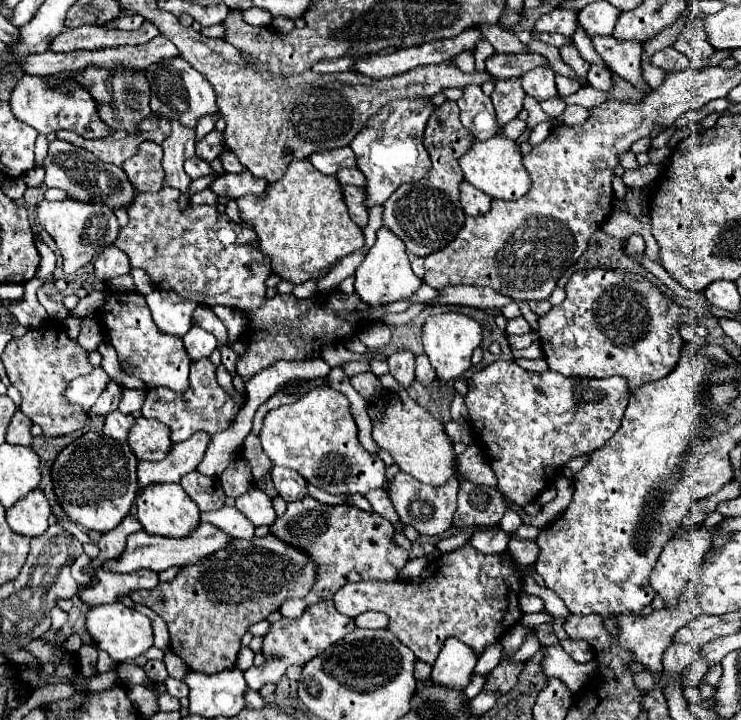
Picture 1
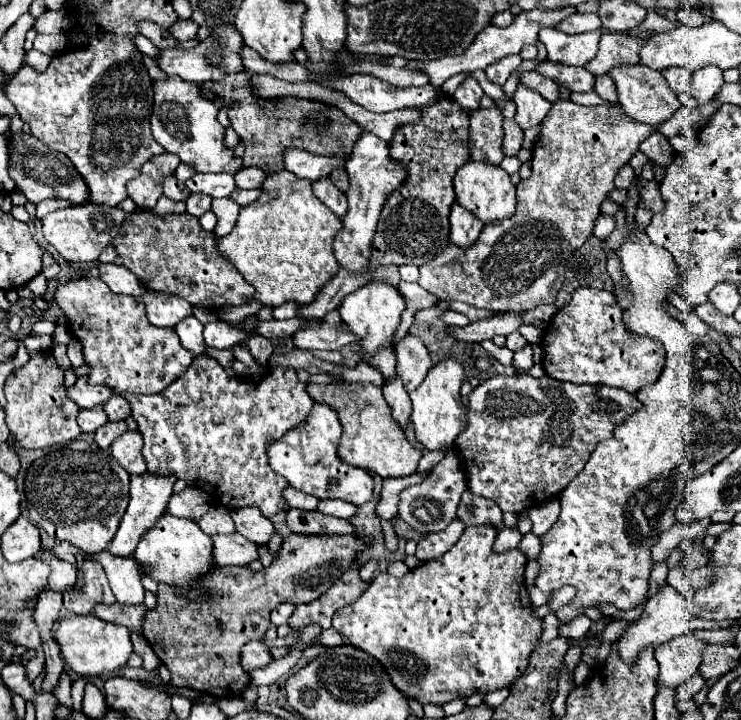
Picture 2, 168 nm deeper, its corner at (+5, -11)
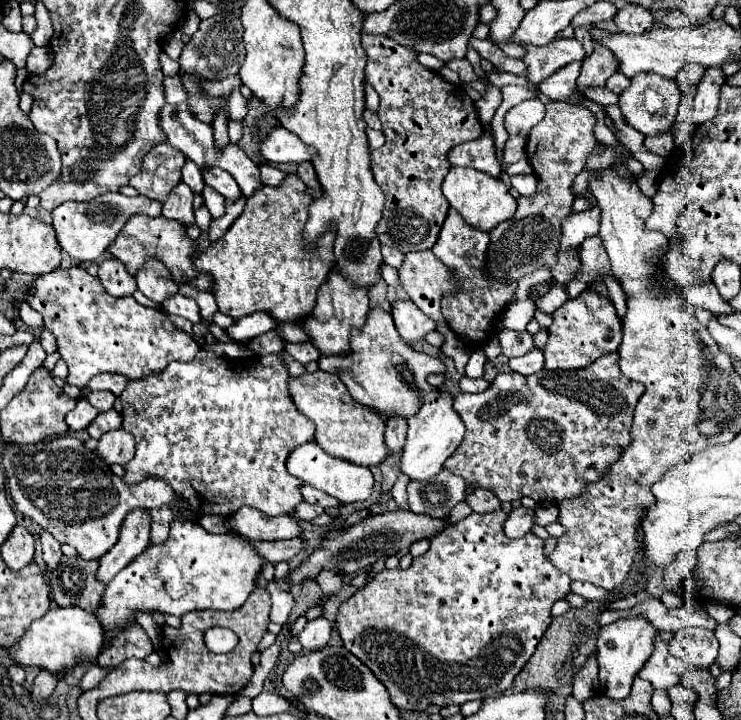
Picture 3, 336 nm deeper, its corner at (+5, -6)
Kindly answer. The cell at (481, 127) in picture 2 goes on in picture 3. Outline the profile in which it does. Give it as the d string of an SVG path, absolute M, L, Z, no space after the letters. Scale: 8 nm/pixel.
M487 132L477 142L465 142L449 150L447 162L451 166L469 166L469 168L487 172L495 178L501 174L501 166L495 158L495 142Z

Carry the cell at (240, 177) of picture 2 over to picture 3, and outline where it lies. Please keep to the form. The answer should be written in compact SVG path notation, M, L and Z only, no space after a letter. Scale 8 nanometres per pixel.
M261 164L261 166L259 166L259 170L261 170L261 182L263 182L263 184L267 184L267 186L277 188L277 186L281 186L281 182L285 180L285 172L283 172L283 170L279 170L279 168L275 168L275 166Z

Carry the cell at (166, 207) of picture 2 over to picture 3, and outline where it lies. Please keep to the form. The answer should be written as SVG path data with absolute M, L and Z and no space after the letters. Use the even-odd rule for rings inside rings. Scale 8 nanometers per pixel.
M119 192L115 194L101 194L89 202L63 202L53 210L53 228L57 232L57 240L61 248L77 262L95 262L117 238L121 226L129 220L131 214L147 214L159 216L161 202L153 202L145 196L127 198ZM109 222L109 224L105 224Z

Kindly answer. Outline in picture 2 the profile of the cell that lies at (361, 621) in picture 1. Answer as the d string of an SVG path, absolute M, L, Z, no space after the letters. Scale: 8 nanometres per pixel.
M331 627L331 629L325 629L325 631L321 633L319 643L325 645L325 647L333 647L333 645L343 645L343 643L347 643L347 639L345 639L339 631L335 631L335 629Z

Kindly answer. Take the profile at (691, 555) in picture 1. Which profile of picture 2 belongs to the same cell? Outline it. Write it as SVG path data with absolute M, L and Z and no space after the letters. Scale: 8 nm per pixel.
M665 583L659 587L659 591L655 595L649 597L645 609L643 609L643 615L637 619L637 623L633 627L629 627L623 637L619 637L619 655L621 659L633 663L637 659L637 653L643 649L643 647L657 647L677 635L683 635L687 631L695 631L695 629L719 629L723 625L719 623L709 623L709 621L703 621L695 615L689 613L687 609L687 599L681 595L681 591L677 591L671 583Z

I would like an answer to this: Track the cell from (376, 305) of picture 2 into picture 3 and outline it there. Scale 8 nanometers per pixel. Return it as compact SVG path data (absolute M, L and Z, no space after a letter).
M375 308L367 314L367 322L357 334L353 334L353 354L345 354L345 358L321 358L319 370L335 372L345 382L353 400L363 406L375 408L381 416L401 416L409 418L417 414L423 404L425 394L433 392L433 386L427 384L427 376L431 372L445 372L445 364L435 356L425 356L407 346L393 326L393 318L389 312Z

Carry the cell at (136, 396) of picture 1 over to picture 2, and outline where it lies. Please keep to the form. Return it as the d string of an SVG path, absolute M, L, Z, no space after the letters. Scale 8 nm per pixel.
M113 393L111 399L105 403L105 413L109 417L109 421L123 421L131 415L131 407L129 401L123 395Z

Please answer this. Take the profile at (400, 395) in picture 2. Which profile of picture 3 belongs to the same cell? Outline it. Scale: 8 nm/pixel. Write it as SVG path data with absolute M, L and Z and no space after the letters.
M389 418L387 430L385 430L387 456L393 456L393 454L403 450L405 434L407 434L407 420L403 420L403 418Z

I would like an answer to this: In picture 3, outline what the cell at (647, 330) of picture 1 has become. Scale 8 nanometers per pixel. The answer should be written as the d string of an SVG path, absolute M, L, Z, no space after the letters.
M595 290L581 292L577 298L569 298L553 314L553 324L549 326L549 340L541 348L545 356L547 370L577 370L595 362L601 354L617 352L621 344L621 320L609 300L599 296Z

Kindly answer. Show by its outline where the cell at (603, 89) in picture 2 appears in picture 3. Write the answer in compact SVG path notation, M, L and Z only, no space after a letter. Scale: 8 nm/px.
M615 72L611 78L607 78L607 84L605 84L605 86L607 86L611 92L621 94L621 92L629 86L629 82L631 82L631 80L629 80L629 78L625 78L621 72Z

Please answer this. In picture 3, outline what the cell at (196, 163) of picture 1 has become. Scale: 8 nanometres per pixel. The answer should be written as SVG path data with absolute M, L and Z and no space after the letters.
M211 168L209 172L205 172L205 184L215 188L225 200L233 200L235 202L235 200L241 198L241 190L239 190L237 182L223 168Z

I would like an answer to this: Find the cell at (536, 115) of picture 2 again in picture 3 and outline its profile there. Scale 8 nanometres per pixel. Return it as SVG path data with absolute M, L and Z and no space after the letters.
M525 100L517 106L513 106L507 114L505 114L505 130L509 134L519 134L519 136L527 136L529 130L541 122L545 116L545 104L541 100Z

